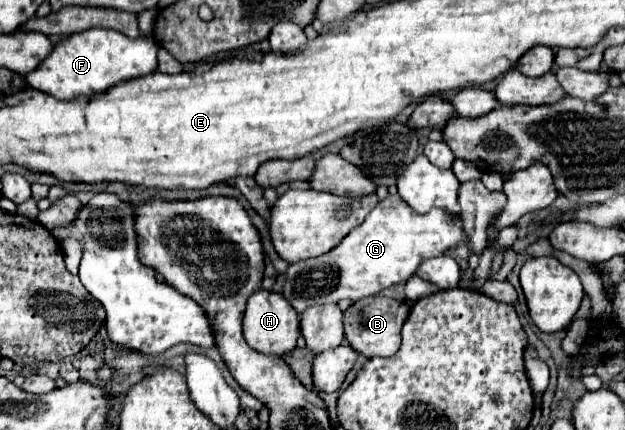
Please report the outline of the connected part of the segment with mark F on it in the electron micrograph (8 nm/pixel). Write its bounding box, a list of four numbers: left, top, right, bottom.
[26,28,156,100]

